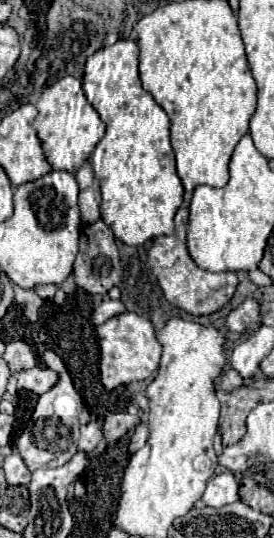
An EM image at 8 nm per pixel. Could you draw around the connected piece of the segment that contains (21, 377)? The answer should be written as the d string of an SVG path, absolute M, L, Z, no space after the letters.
M37 363L31 369L19 371L17 375L17 387L33 391L37 395L41 395L43 391L49 391L53 385L55 385L55 371L51 371L41 363Z

